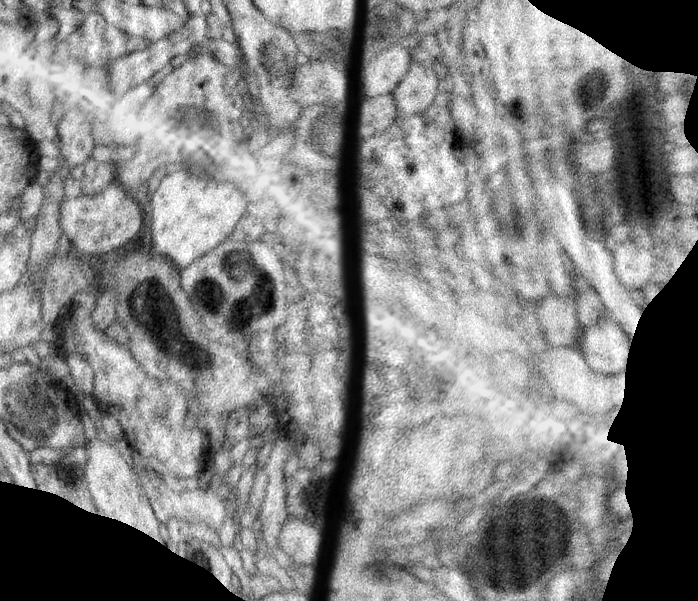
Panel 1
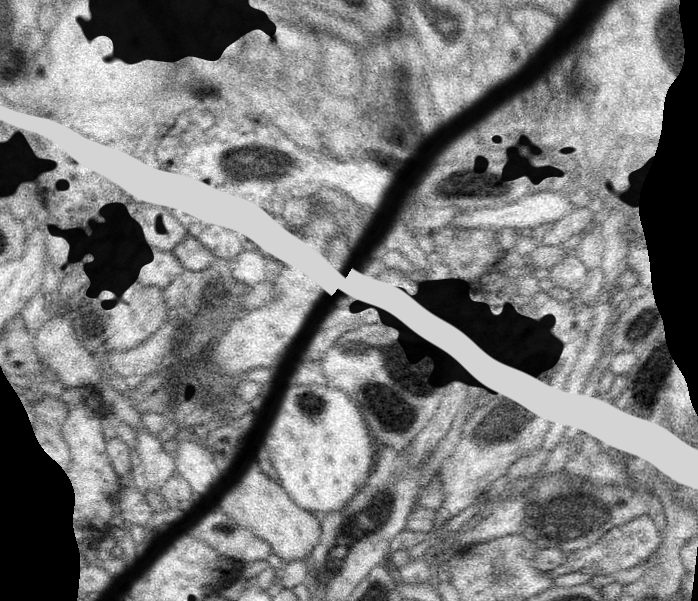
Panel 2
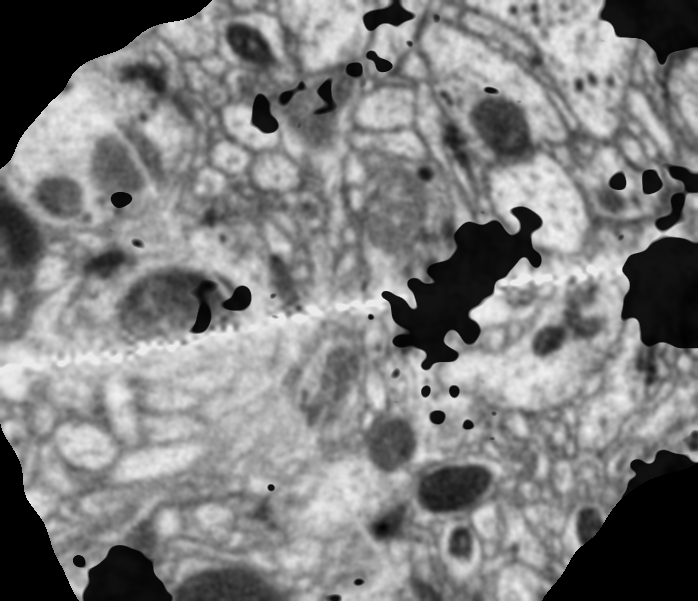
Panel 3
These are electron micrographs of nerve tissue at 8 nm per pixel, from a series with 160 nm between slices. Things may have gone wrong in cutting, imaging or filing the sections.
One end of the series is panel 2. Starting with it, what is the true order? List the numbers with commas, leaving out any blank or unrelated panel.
2, 1, 3

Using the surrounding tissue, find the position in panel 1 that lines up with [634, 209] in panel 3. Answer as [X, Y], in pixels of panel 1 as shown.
[108, 232]

